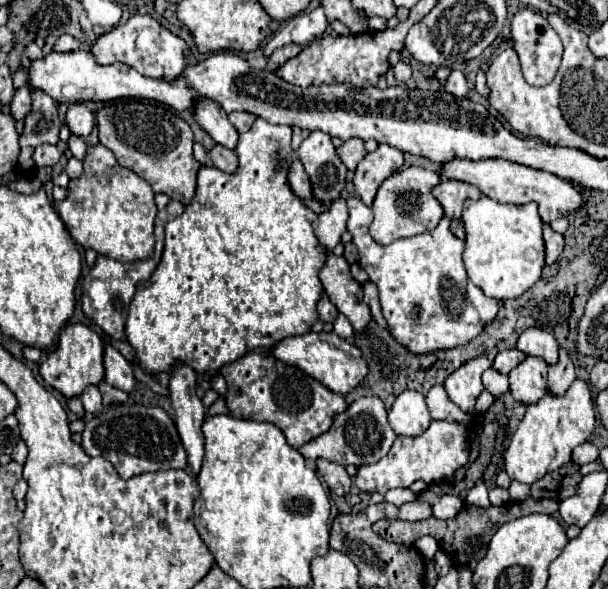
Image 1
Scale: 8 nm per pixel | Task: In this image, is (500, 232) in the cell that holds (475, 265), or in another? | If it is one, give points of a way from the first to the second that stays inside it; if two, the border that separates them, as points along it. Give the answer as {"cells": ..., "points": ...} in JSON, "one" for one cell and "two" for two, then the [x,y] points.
{"cells":"one","points":[[483,251]]}

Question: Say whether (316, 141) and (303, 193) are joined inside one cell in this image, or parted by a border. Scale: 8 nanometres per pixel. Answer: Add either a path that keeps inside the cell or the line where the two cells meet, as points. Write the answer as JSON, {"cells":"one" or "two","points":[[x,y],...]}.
{"cells":"two","points":[[295,158],[298,158],[302,162],[302,165],[304,165],[306,173],[309,175],[310,181],[312,182],[314,198]]}

